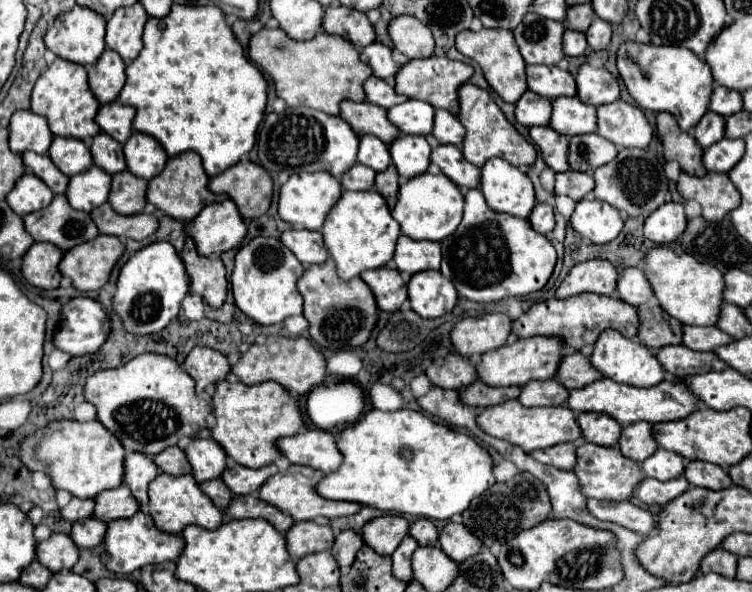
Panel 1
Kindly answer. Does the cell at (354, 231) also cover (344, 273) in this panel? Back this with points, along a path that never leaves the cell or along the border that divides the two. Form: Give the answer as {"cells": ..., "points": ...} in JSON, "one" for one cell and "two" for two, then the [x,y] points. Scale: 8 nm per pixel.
{"cells":"one","points":[[348,251]]}

